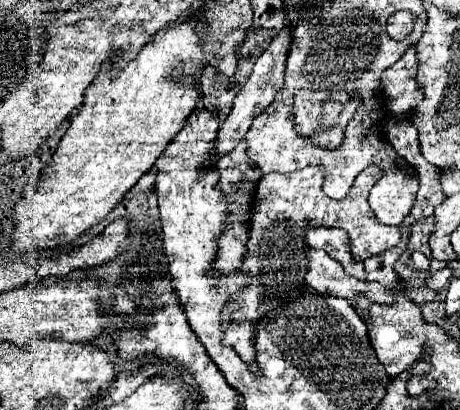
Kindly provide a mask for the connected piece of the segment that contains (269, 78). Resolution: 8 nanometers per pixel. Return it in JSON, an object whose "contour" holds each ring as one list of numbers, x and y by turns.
{"contour":[[285,26,285,28,277,34,277,38,269,44,269,48,259,56,259,60,255,62,255,68,253,68,253,72,251,72,247,84,245,84,243,90,237,94,235,104,233,104,233,110,231,110,231,114,227,116,225,124,221,126,221,130,219,130,219,140,215,142,215,148,213,148,213,158,215,158,216,161,218,161,221,156,229,154,229,152,239,144,239,140,245,138,245,134,247,134,249,128,251,128,253,118,259,116,259,114,273,102,277,90,281,90,281,86,283,86,283,82,285,82,285,52,289,50,289,30,291,30,291,26]]}

